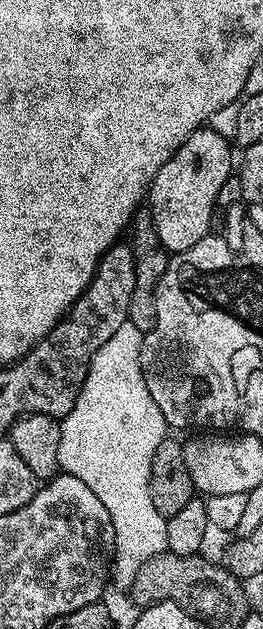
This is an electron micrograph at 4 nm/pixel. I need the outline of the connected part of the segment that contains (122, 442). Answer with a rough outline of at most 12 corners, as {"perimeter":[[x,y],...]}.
{"perimeter":[[124,321],[62,419],[58,459],[114,523],[113,586],[165,552],[150,467],[170,426]]}

